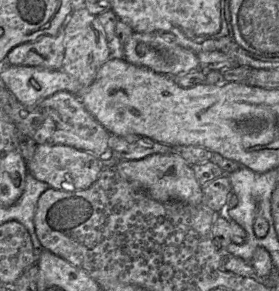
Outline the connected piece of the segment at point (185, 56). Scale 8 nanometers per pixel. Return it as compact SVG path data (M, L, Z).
M154 31L149 33L135 32L122 46L123 58L134 65L146 67L154 72L176 76L181 73L200 69L198 56L190 49L183 47L176 36L170 32Z

